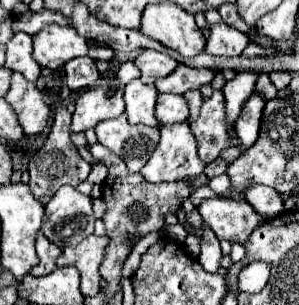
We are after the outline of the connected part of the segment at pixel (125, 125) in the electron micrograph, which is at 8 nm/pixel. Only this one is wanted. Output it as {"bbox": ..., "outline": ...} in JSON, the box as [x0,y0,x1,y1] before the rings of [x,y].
{"bbox":[95,112,159,172],"outline":[[[125,112],[117,118],[99,122],[95,134],[97,142],[115,152],[131,172],[139,172],[141,166],[145,166],[159,142],[159,128],[143,124],[131,126]]]}

